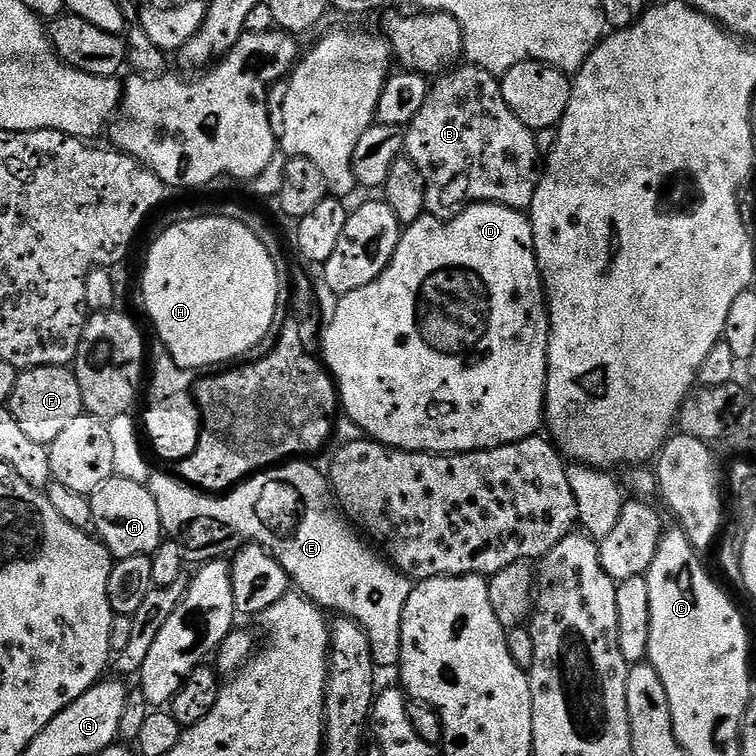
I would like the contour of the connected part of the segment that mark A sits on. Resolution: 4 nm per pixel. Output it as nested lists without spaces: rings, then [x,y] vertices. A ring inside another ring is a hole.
[[[113,475],[97,492],[91,493],[92,526],[100,543],[108,547],[116,560],[135,556],[152,556],[157,552],[166,533],[158,514],[158,502],[150,494],[147,484],[130,482]]]

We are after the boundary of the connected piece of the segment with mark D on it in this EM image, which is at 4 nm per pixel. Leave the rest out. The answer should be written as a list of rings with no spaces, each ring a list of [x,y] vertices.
[[[469,204],[462,212],[456,213],[452,220],[439,220],[436,216],[423,215],[418,218],[418,222],[407,225],[401,231],[398,250],[394,258],[370,282],[370,286],[362,286],[362,290],[350,290],[350,294],[339,297],[331,309],[332,321],[327,321],[322,332],[322,359],[329,372],[332,373],[333,380],[336,381],[338,389],[338,404],[343,415],[349,416],[365,437],[371,438],[377,444],[387,444],[389,448],[399,448],[405,452],[431,452],[433,454],[451,454],[454,452],[481,452],[487,448],[497,448],[503,444],[513,444],[522,438],[530,438],[541,431],[544,419],[544,400],[547,398],[548,386],[548,347],[550,346],[550,318],[548,317],[548,298],[544,294],[544,280],[540,276],[540,267],[536,261],[536,251],[534,250],[534,230],[531,219],[521,209],[507,208],[501,204]]]

